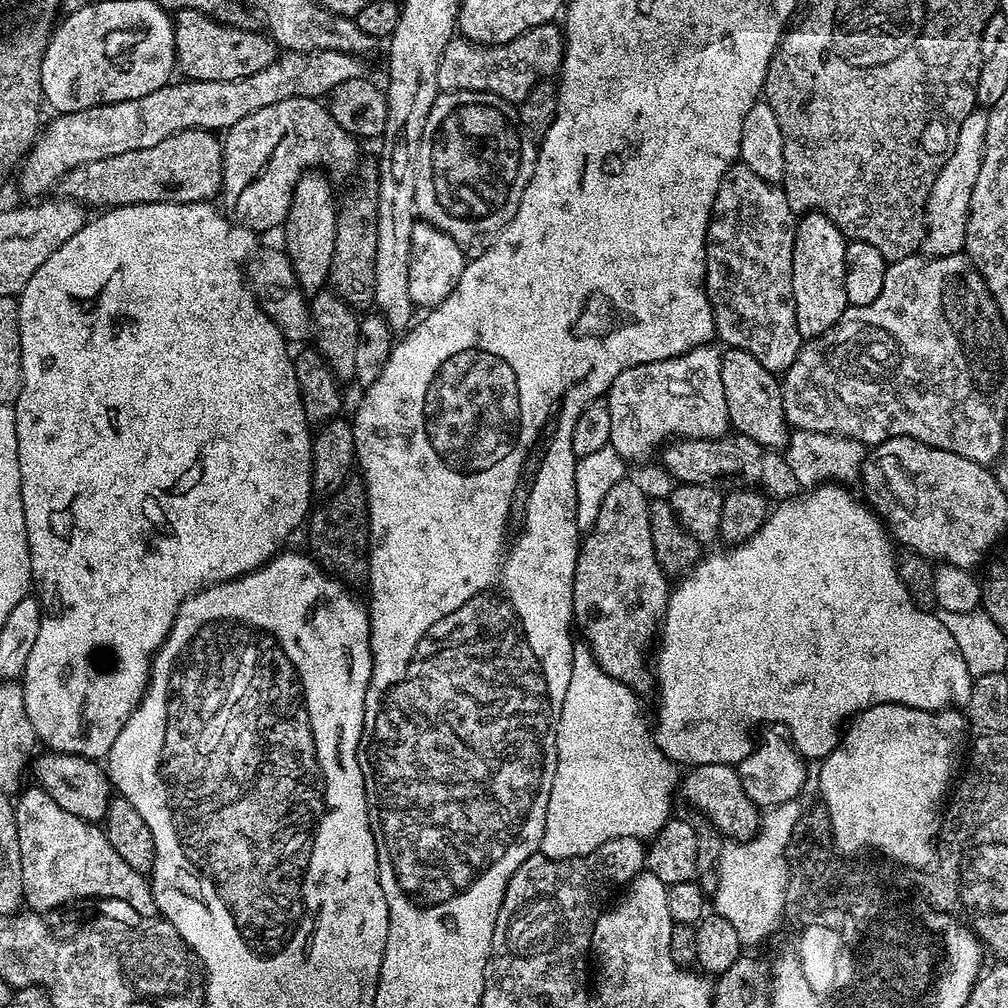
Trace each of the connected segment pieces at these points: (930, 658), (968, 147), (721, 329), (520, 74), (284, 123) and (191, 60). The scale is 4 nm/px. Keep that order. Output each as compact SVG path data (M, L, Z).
M824 482L821 488L806 493L804 497L801 495L799 498L777 503L769 511L763 526L750 539L735 546L725 547L725 552L716 552L713 556L705 555L695 568L675 581L674 587L669 591L668 605L658 629L660 649L657 650L656 656L654 652L654 688L657 693L660 691L654 739L668 759L677 765L739 765L742 759L740 748L749 747L748 731L751 730L752 724L760 724L763 720L785 724L791 743L805 761L820 762L832 753L834 746L840 741L842 725L870 706L901 704L927 712L943 712L953 706L967 705L974 678L970 670L966 670L966 658L962 658L962 650L958 650L954 634L946 630L943 619L935 611L923 612L913 602L896 569L898 556L895 551L892 553L894 544L886 531L884 521L863 499L855 500L844 488L847 487L836 482Z
M973 110L968 115L966 122L962 122L962 130L958 130L956 145L952 147L952 152L934 182L926 209L922 245L928 256L959 256L964 252L971 195L974 194L974 184L978 182L978 170L982 170L987 122L987 111Z
M737 162L730 165L722 182L718 182L712 221L708 223L706 234L704 289L708 292L716 323L716 336L721 340L719 343L729 348L746 350L746 354L754 354L754 358L758 358L766 370L777 374L783 374L796 361L802 343L792 285L797 219L790 202L786 202L783 187L758 178L750 166Z
M555 23L534 26L505 44L471 44L453 38L438 58L438 86L441 92L485 92L509 102L519 102L541 80L555 77L564 61L564 34Z
M311 96L286 98L282 102L274 102L274 106L266 106L262 110L254 110L254 114L246 114L246 118L242 118L242 122L234 122L234 126L227 129L222 136L222 147L224 149L224 186L222 189L222 201L224 200L225 204L223 207L227 209L231 219L235 221L235 223L241 224L244 228L249 228L254 233L263 234L263 232L270 231L271 228L279 229L281 225L283 225L286 217L288 217L290 202L294 194L294 186L300 181L302 173L305 170L321 168L332 178L337 178L336 176L348 176L351 172L353 175L362 160L362 157L360 157L360 148L356 144L359 144L357 137L351 136L346 130L342 130L342 126L338 126L338 122L334 122L334 118L328 113L327 107L325 107L319 99Z
M177 8L172 16L176 67L189 80L234 82L258 70L266 70L276 60L278 48L263 31L247 32L244 26L221 24L193 8Z

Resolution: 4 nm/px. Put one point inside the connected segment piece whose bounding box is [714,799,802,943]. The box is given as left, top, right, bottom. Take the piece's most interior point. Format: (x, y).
(749, 889)

